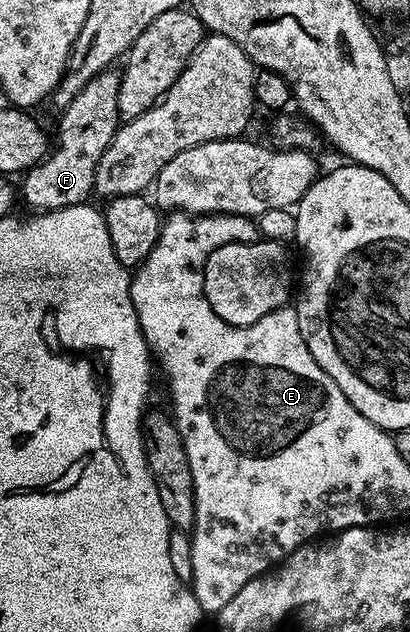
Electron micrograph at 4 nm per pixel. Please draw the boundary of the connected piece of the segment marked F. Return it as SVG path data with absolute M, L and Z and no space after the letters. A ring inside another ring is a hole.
M116 68L104 69L97 73L71 99L71 103L64 106L61 122L57 125L57 141L50 148L48 154L34 169L24 174L25 182L19 185L19 197L26 201L33 208L33 211L44 211L47 209L62 209L72 205L86 204L94 196L93 184L95 183L95 171L99 167L99 159L103 159L103 151L111 143L111 139L119 128L119 83L121 82L120 72Z

